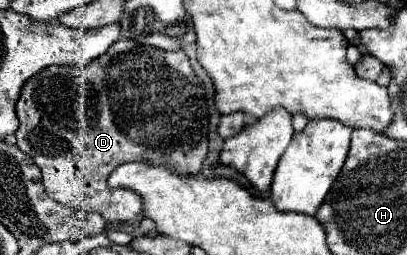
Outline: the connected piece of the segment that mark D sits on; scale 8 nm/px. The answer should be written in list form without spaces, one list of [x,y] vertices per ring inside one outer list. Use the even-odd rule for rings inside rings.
[[[126,39],[116,41],[110,49],[84,67],[50,65],[24,83],[16,103],[16,117],[20,121],[16,145],[40,167],[48,197],[74,211],[94,211],[108,223],[116,223],[136,219],[142,209],[136,193],[110,189],[106,183],[108,175],[128,161],[166,165],[184,175],[200,173],[202,161],[208,153],[208,109],[204,89],[200,87],[184,51],[162,53],[158,49],[134,45],[134,41]]]

